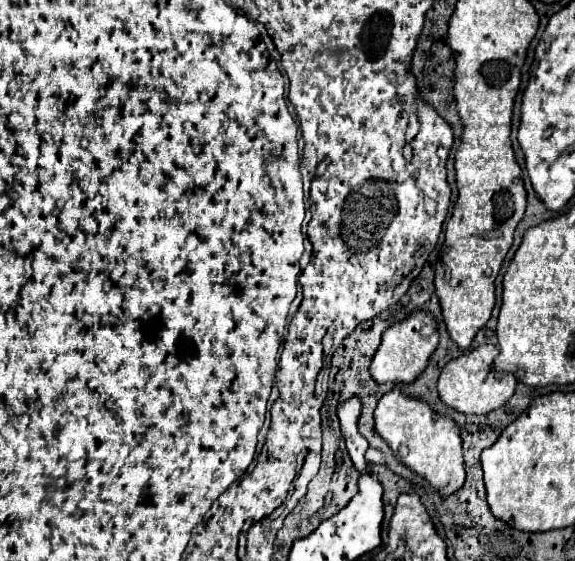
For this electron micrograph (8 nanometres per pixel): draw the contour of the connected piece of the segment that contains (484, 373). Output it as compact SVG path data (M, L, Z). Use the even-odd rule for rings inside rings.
M484 344L478 346L454 360L450 360L438 378L438 394L440 400L448 406L454 408L462 414L488 414L492 410L498 410L508 402L508 398L514 394L516 388L516 378L514 376L502 376L496 378L494 372L494 358L498 356L498 348Z

